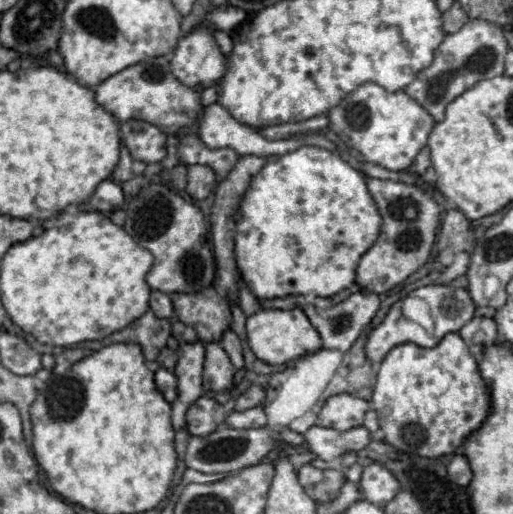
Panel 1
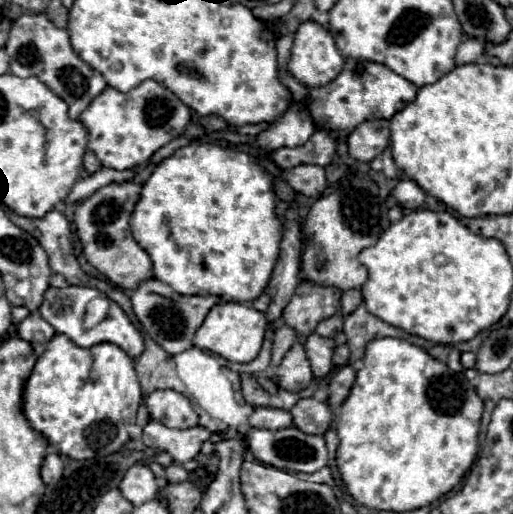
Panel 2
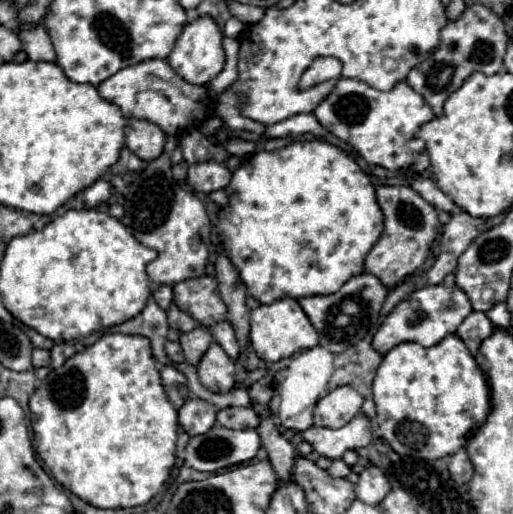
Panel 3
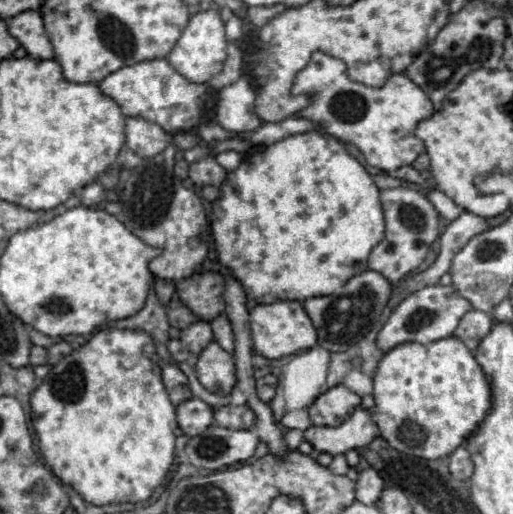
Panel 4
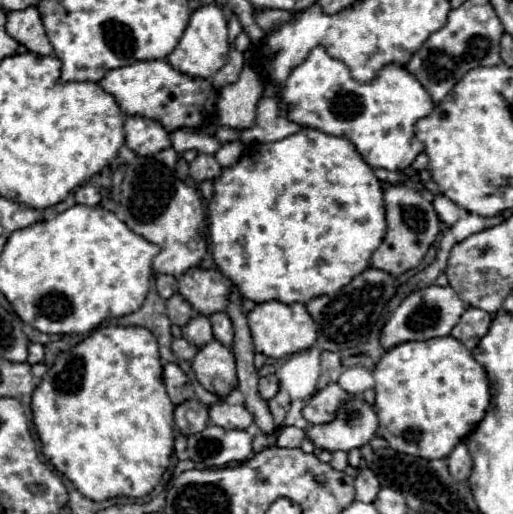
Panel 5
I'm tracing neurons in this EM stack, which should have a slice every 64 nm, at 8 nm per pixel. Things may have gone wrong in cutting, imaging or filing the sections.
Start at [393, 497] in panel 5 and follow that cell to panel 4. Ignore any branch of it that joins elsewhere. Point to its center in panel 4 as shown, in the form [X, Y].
[397, 509]

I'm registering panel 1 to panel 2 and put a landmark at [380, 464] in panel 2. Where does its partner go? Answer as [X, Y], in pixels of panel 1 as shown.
[132, 464]

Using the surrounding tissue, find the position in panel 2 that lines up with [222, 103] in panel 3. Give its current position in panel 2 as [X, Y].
[290, 103]

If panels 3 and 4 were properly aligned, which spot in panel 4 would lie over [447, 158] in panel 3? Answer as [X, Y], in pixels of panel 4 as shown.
[447, 158]

